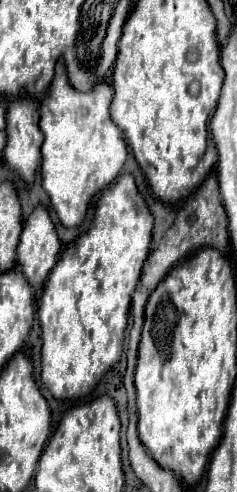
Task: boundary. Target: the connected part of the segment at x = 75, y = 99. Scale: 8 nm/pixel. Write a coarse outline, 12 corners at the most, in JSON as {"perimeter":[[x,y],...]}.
{"perimeter":[[68,84],[40,108],[42,186],[66,228],[122,170],[114,90]]}

